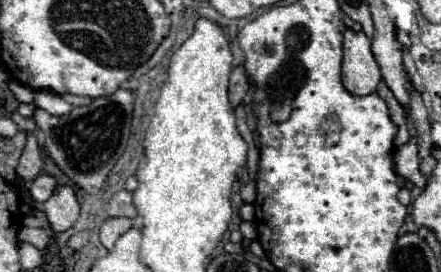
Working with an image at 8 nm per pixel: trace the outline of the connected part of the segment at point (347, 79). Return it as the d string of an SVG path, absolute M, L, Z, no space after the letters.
M345 31L341 79L349 93L361 97L377 91L381 81L379 65L371 53L371 39L363 31Z

